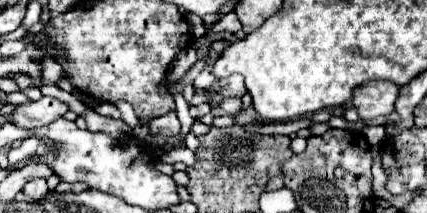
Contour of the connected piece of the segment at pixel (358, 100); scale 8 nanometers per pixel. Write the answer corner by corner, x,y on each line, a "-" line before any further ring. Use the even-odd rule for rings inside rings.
376,80
376,84
364,84
364,88
356,88
352,104
362,120
372,120
394,112
394,102
398,100
398,94
400,88
396,84

